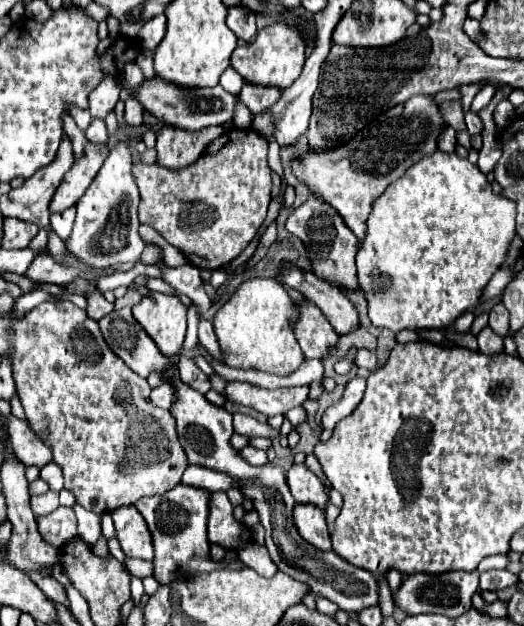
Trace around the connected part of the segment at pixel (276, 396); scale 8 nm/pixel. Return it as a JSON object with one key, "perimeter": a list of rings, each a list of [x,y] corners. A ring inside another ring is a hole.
{"perimeter":[[[232,381],[226,385],[226,397],[234,403],[248,405],[264,415],[286,413],[292,407],[302,405],[308,399],[308,387],[290,387],[290,389],[260,389],[250,383]]]}

